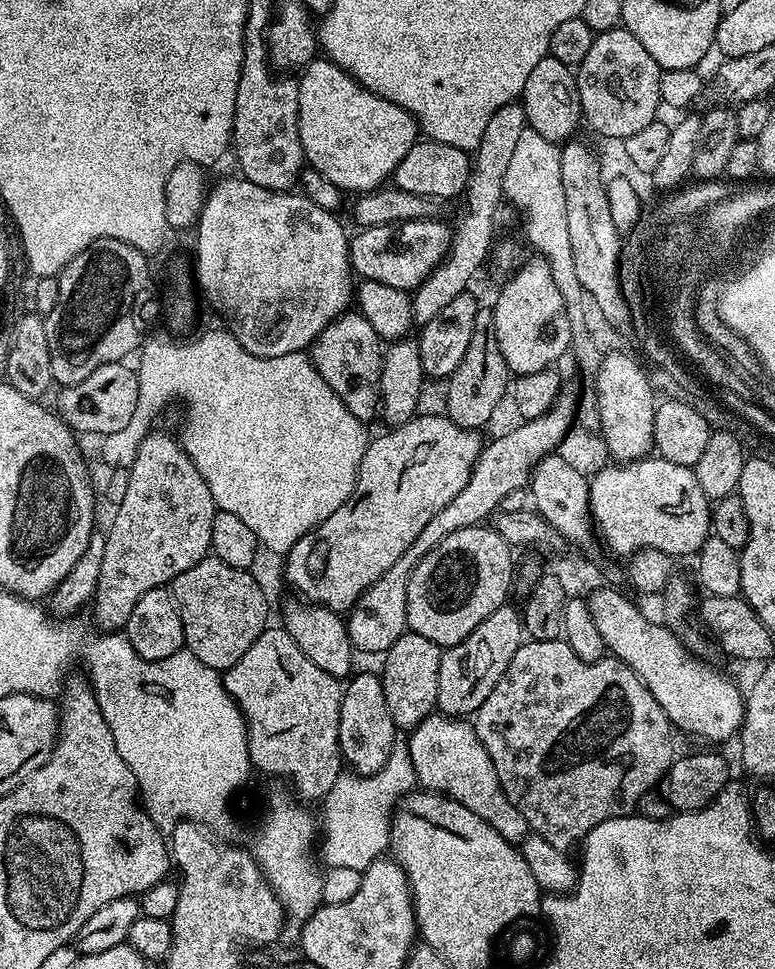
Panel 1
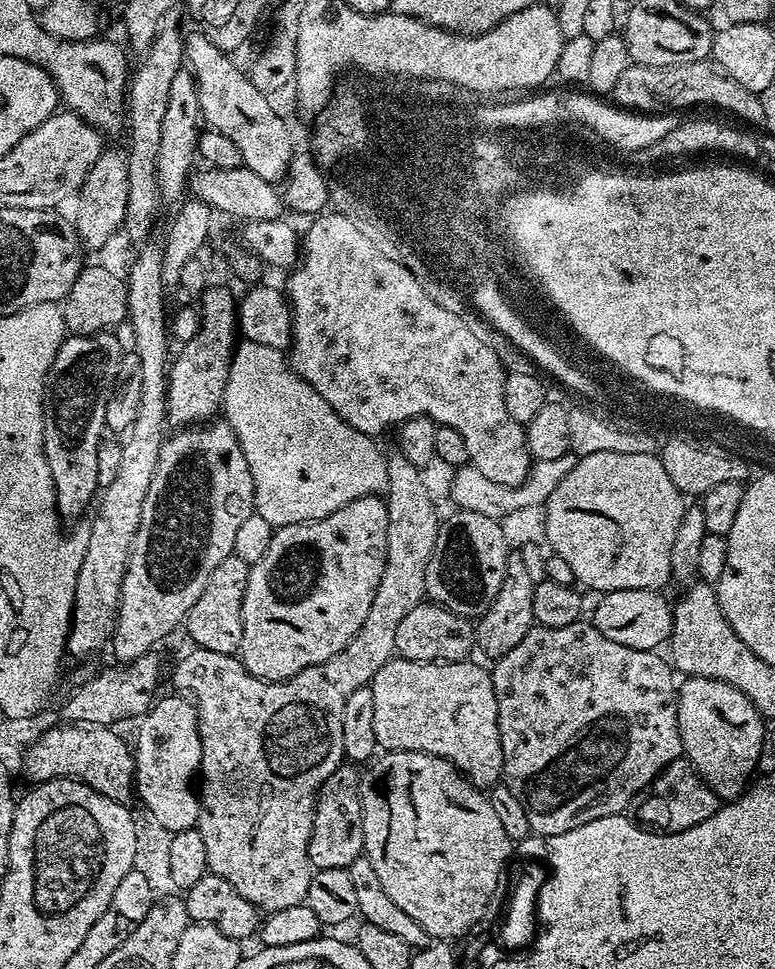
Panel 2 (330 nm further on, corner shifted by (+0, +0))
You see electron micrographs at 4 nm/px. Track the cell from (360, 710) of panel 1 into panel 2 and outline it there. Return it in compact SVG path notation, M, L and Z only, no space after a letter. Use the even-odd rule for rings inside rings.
M345 762L337 766L334 774L326 778L326 782L322 782L316 794L316 813L308 847L308 863L313 869L348 868L362 855L364 835L360 809L361 775L361 769L355 763Z

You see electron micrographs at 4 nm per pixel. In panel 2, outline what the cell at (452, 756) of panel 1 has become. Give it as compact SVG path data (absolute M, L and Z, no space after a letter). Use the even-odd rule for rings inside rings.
M393 658L374 674L370 685L374 694L374 734L381 749L389 752L425 752L449 760L477 788L491 789L501 783L504 755L498 734L498 702L494 698L492 673L487 667L472 664L471 659L453 664L419 664Z

